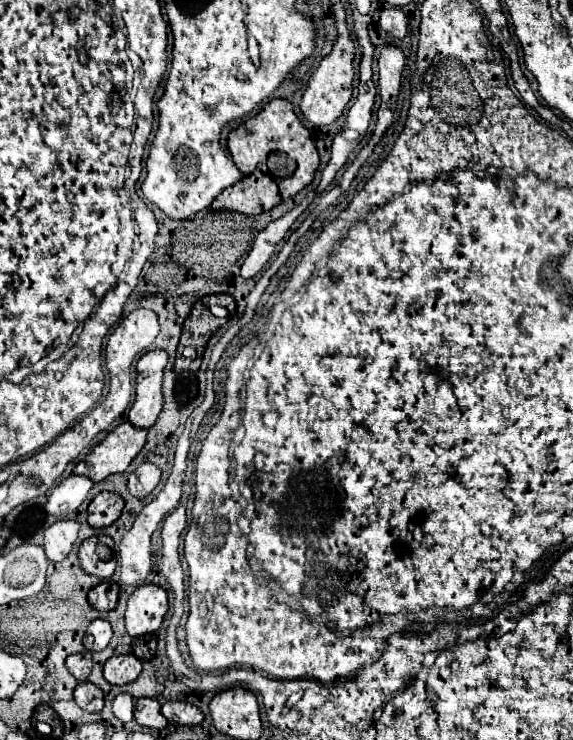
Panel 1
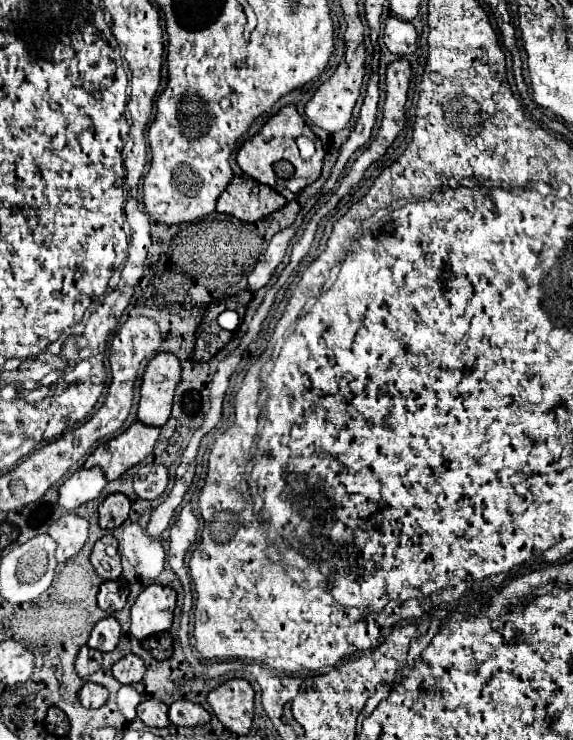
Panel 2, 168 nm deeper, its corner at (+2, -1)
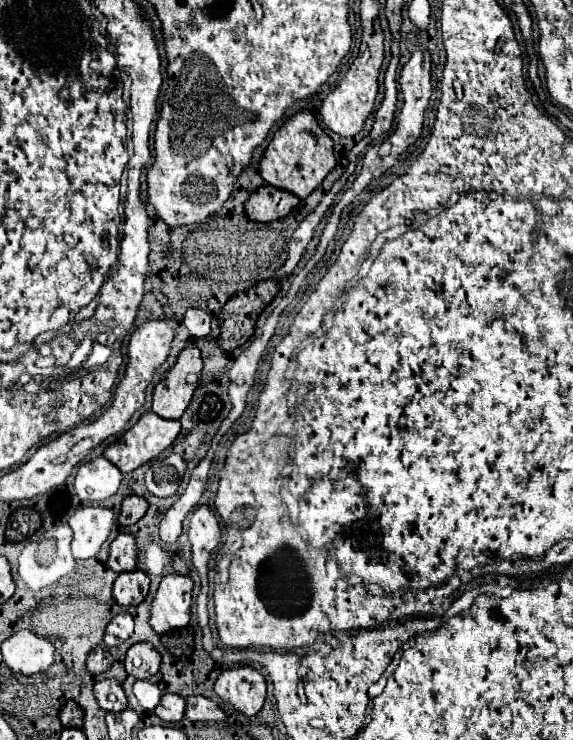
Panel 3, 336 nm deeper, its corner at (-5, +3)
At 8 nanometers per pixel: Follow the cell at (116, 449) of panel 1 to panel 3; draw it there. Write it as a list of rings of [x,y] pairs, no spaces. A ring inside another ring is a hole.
[[[148,411],[140,421],[126,431],[118,441],[104,449],[104,457],[112,461],[122,473],[130,473],[146,461],[158,457],[180,433],[180,423],[174,419],[162,419]]]

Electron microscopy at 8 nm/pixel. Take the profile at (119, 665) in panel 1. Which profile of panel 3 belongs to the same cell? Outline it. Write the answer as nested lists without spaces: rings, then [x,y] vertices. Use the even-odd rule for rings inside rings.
[[[138,643],[128,649],[124,665],[126,673],[134,679],[150,679],[160,667],[160,655],[148,643]]]

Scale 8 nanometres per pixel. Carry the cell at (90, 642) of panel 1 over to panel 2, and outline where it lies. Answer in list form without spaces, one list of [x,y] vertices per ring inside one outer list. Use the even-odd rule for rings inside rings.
[[[105,617],[93,627],[87,645],[97,651],[113,651],[119,643],[119,637],[121,637],[119,621],[115,617]]]

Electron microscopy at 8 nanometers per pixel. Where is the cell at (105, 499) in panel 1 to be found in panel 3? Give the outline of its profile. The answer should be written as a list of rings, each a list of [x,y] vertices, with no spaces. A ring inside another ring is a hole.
[[[128,495],[124,501],[122,501],[122,507],[120,507],[120,513],[118,513],[118,523],[122,527],[126,525],[134,525],[148,509],[148,501],[144,497],[138,497],[138,495]]]

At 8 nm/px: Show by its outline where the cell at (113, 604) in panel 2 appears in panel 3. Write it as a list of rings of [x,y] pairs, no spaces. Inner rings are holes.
[[[130,571],[130,573],[120,573],[114,581],[114,591],[112,599],[118,605],[138,605],[146,593],[148,593],[150,579],[144,571]]]

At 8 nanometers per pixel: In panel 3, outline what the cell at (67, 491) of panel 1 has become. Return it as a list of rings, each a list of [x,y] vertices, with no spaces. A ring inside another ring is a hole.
[[[96,457],[78,469],[74,489],[80,501],[96,503],[112,497],[118,491],[120,481],[122,473],[118,467],[112,465],[106,457]]]

